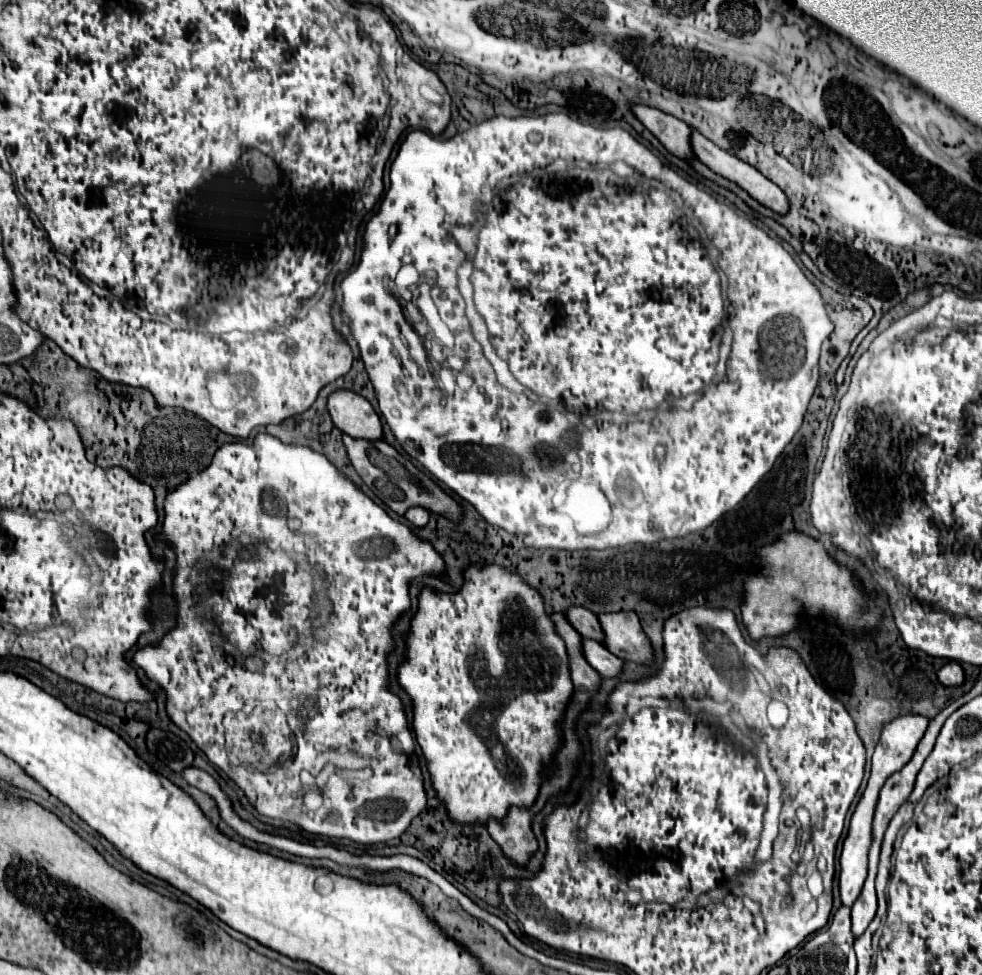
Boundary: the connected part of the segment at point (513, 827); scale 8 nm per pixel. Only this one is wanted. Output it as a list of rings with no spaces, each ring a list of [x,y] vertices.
[[[536,804],[536,810],[522,810],[522,808],[512,808],[510,814],[506,816],[504,822],[490,820],[488,832],[492,840],[500,846],[502,854],[516,862],[516,866],[526,866],[530,856],[538,850],[538,840],[532,832],[532,814],[536,816],[542,810],[544,804]]]

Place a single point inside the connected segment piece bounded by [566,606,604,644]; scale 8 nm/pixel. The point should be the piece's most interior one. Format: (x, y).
(586, 623)

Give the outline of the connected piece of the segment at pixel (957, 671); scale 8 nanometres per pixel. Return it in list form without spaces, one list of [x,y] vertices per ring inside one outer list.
[[[948,662],[938,670],[938,680],[944,686],[960,686],[964,682],[964,670],[958,662]]]

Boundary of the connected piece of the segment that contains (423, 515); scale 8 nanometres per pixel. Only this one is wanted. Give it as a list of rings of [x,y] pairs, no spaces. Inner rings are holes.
[[[410,508],[410,510],[406,512],[406,518],[408,518],[414,526],[422,528],[422,526],[428,524],[428,520],[430,520],[430,512],[424,510],[424,508]]]

